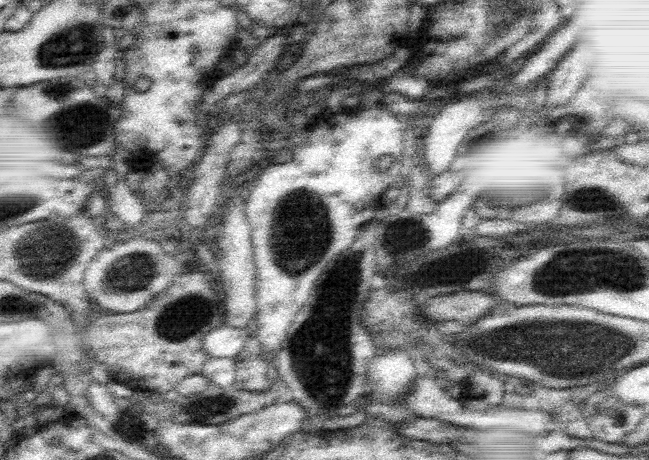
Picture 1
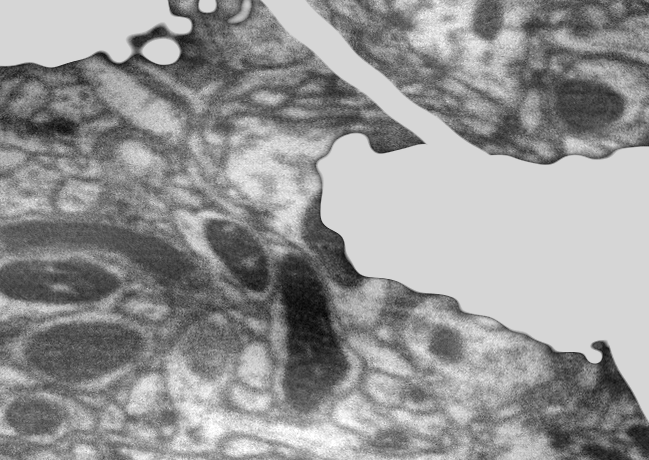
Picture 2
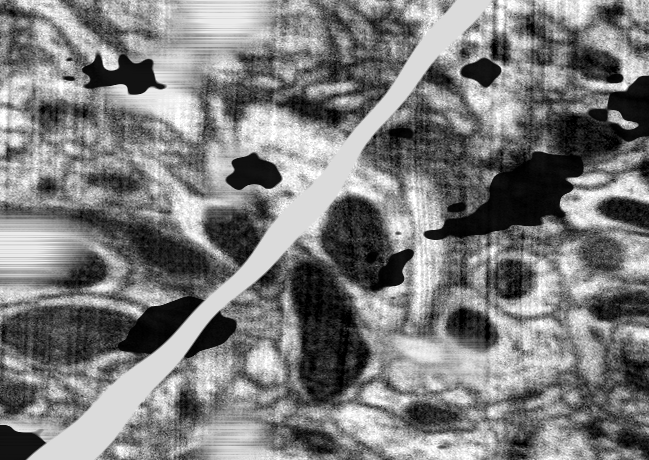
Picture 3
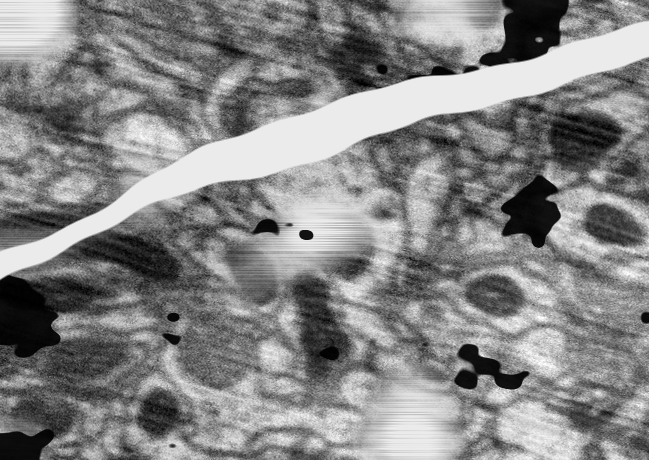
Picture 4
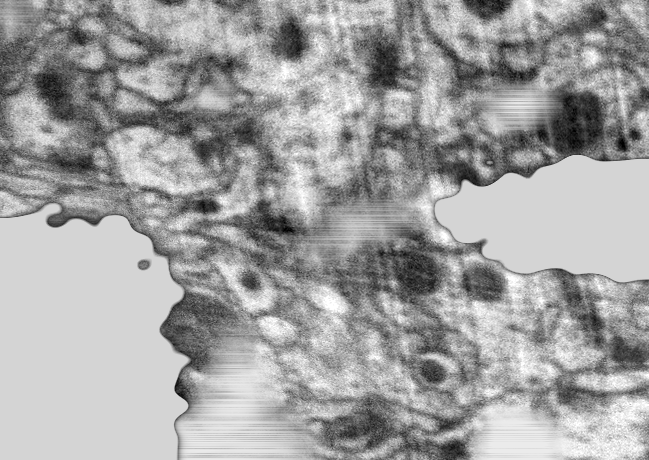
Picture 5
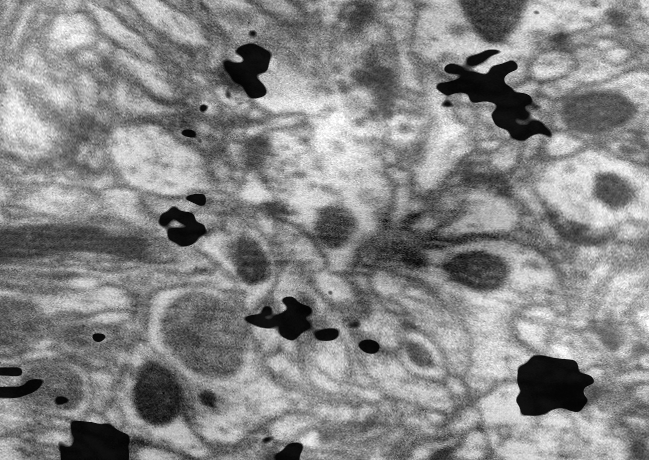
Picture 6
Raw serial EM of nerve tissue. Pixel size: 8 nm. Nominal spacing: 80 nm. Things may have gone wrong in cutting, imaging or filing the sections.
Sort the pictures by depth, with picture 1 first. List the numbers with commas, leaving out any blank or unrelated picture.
1, 3, 2, 4, 6, 5

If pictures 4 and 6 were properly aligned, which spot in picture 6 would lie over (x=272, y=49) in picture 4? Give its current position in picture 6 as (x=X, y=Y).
(x=279, y=81)

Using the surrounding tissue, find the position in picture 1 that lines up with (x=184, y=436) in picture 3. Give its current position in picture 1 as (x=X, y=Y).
(x=472, y=429)

